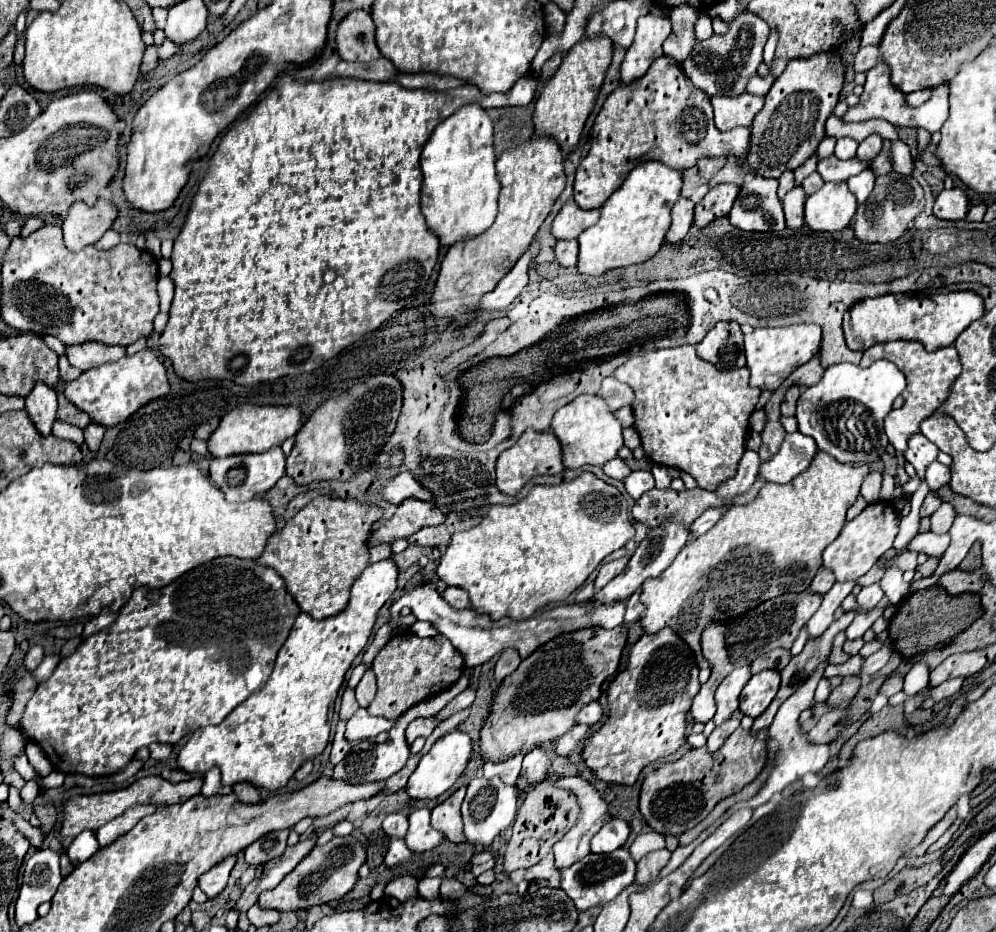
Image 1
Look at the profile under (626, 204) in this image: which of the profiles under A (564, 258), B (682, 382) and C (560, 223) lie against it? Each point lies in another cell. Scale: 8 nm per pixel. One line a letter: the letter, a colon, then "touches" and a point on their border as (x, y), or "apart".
A: touches (578, 251)
B: apart
C: touches (592, 225)

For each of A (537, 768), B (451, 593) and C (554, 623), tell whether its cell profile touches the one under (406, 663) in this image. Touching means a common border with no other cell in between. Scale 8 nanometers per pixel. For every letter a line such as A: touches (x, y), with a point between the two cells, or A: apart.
A: apart
B: apart
C: touches (457, 650)

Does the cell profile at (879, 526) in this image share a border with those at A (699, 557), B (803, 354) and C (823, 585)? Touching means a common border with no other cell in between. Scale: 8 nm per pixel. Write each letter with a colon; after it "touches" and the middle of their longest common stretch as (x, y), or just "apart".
A: touches (830, 543)
B: apart
C: touches (831, 571)

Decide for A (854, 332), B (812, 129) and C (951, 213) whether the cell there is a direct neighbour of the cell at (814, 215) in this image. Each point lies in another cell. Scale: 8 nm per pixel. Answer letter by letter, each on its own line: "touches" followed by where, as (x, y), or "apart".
A: apart
B: apart
C: apart

